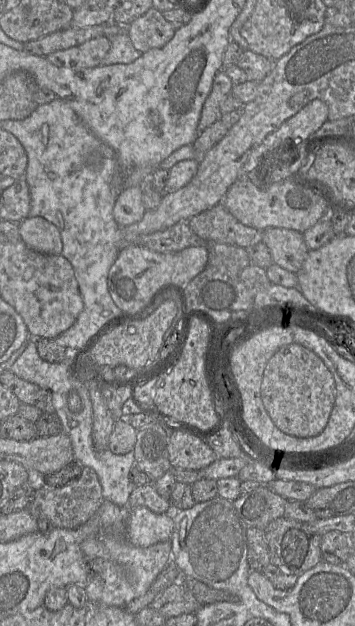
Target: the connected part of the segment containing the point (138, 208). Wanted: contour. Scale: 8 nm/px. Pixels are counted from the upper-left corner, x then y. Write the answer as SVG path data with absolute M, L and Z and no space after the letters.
M130 186L119 192L113 207L113 217L120 227L126 227L139 222L145 211L141 187Z

